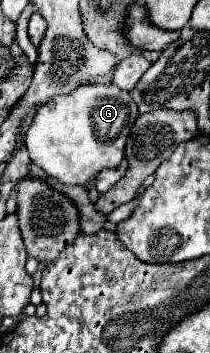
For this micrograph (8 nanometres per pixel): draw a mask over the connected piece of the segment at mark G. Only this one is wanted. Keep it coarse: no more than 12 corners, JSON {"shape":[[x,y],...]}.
{"shape":[[87,83],[41,107],[31,161],[63,185],[93,187],[125,157],[137,105]]}

